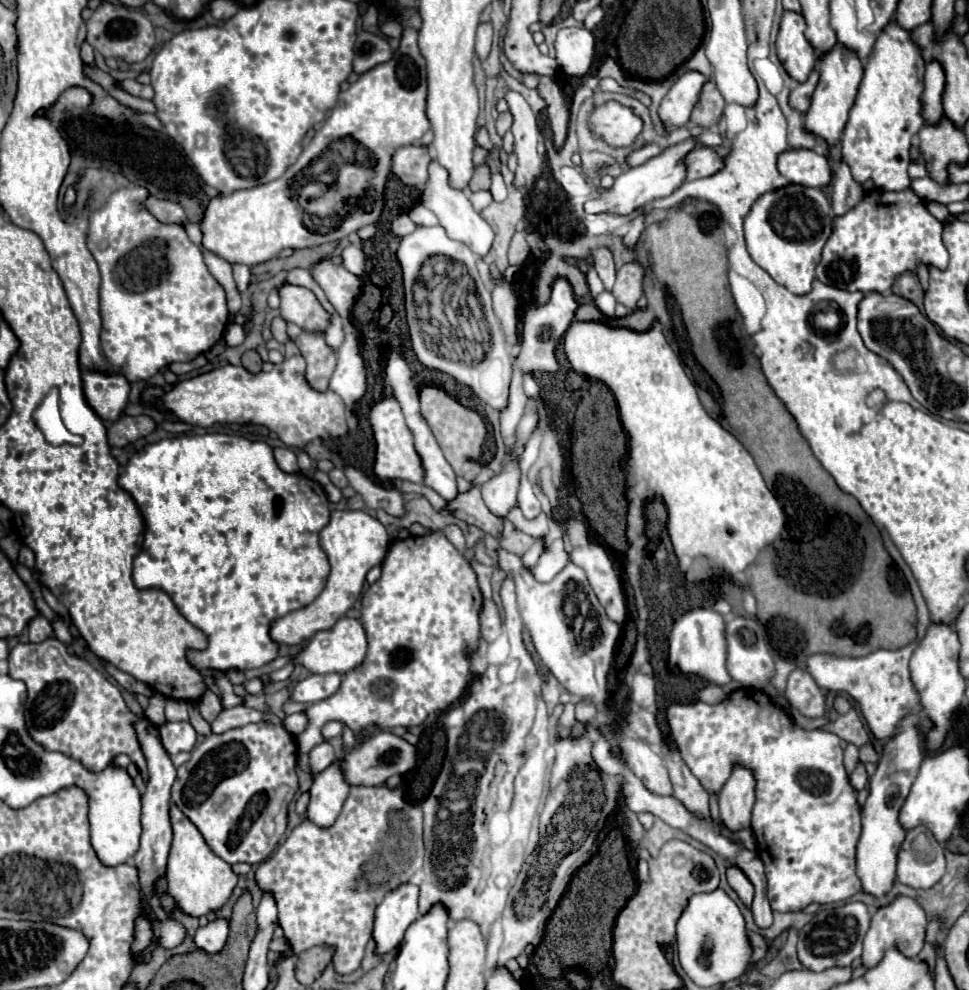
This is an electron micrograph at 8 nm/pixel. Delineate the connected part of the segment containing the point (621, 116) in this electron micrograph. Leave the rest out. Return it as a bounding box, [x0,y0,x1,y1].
[590,101,644,147]

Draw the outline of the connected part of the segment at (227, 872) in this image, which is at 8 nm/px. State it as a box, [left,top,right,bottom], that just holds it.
[166,803,238,917]

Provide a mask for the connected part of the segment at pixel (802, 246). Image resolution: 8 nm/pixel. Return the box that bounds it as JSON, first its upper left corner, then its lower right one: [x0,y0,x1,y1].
[744,185,832,295]

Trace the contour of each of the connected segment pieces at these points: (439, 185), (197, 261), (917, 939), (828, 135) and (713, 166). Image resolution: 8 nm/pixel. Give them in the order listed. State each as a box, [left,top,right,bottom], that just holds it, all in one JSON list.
[[422,161,494,257],[88,185,228,381],[862,897,928,969],[804,45,862,147],[684,147,720,181]]

